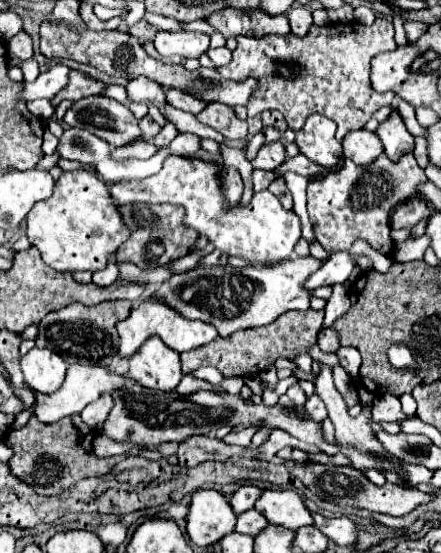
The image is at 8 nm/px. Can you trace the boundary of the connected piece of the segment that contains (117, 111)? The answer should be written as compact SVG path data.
M101 94L73 102L73 106L63 116L63 122L67 126L89 130L97 138L115 146L129 144L141 136L137 118L131 114L131 110L121 102Z

